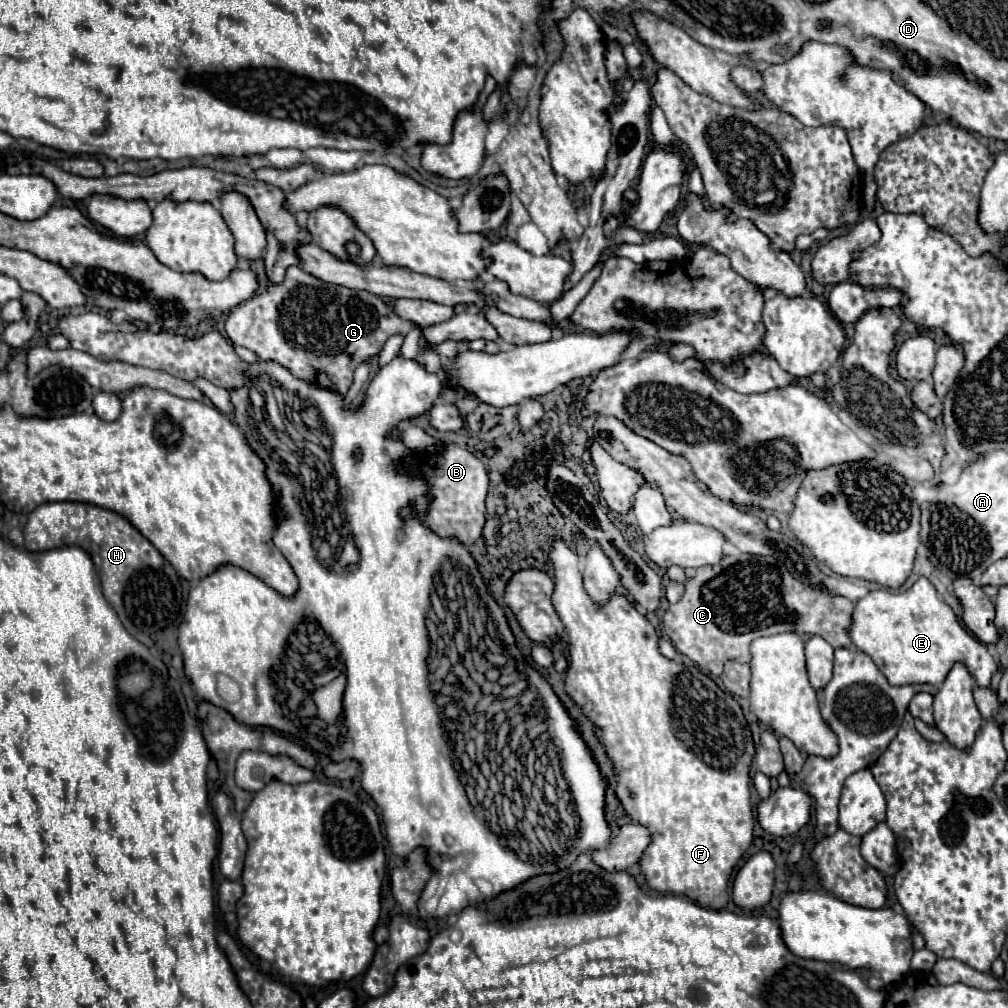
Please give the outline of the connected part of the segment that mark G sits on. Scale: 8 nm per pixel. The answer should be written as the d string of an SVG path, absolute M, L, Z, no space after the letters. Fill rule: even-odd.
M300 267L286 269L282 283L260 289L226 319L226 333L234 345L284 365L298 379L336 387L342 395L348 393L354 369L362 361L376 357L388 337L406 335L412 327L414 323L400 319L382 297L320 281Z

